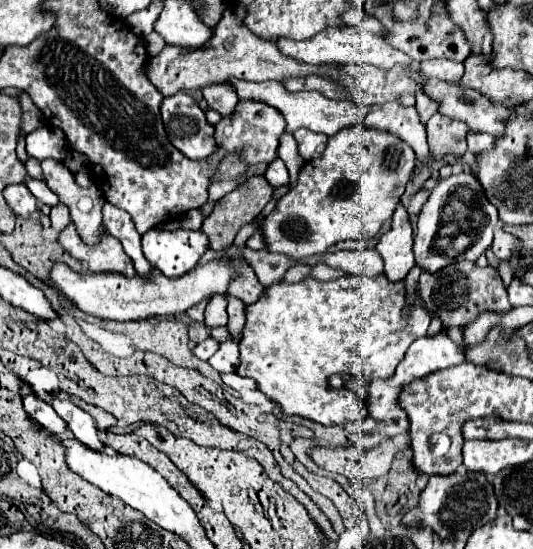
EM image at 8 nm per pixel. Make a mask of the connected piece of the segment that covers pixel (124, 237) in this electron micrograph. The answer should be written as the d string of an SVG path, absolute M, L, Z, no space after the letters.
M106 201L104 207L102 207L102 215L104 215L104 227L108 229L110 235L114 235L122 243L124 251L134 261L136 271L140 275L148 275L150 269L152 269L152 265L148 265L148 259L142 253L140 233L132 225L132 219L128 217L128 213L122 211L122 209L118 209L118 207L114 207L114 205L110 205Z

